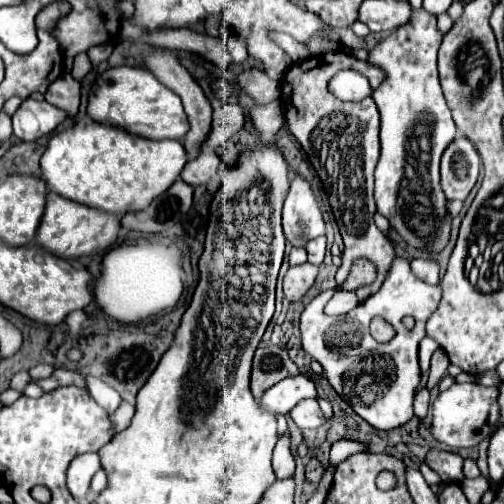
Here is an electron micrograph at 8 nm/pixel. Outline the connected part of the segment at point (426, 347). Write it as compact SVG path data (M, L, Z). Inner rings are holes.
M424 337L422 339L422 343L420 343L420 369L422 369L422 373L428 373L428 369L430 369L430 357L432 357L432 353L438 347L440 345L432 337Z

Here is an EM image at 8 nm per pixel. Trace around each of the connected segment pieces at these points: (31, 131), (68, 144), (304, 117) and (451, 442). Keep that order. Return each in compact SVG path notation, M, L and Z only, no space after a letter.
M28 97L12 115L12 127L20 141L36 141L52 133L64 119L66 113L62 113L58 107L52 107L48 101L34 101Z
M74 123L62 133L56 133L42 159L40 159L40 169L42 169L42 179L46 181L48 189L82 205L114 213L118 217L130 213L130 211L142 211L154 197L164 193L180 175L182 167L186 165L186 153L180 141L150 141L142 137L134 137L118 127L112 125L102 125L102 123Z
M326 53L302 63L294 63L286 73L286 81L282 81L282 105L286 123L292 135L302 145L308 161L316 169L322 187L328 195L334 219L340 227L340 235L344 239L342 267L336 273L336 283L342 285L352 269L354 259L368 259L376 265L376 279L372 285L362 285L358 289L358 299L364 301L370 293L376 293L388 273L390 259L394 259L392 243L380 233L374 225L374 165L380 157L380 141L378 141L378 109L372 97L362 101L340 101L328 91L328 83L334 73L342 69L354 69L370 79L370 89L378 89L382 83L382 71L376 65L356 59L350 53Z
M456 383L442 391L432 403L432 435L454 449L476 447L482 439L490 437L500 421L498 387L484 387L480 383Z

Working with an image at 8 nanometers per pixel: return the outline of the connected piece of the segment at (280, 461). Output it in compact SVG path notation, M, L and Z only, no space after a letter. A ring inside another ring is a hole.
M286 431L284 435L278 435L272 465L274 465L274 473L278 479L290 477L294 473L294 455L290 449L290 431Z

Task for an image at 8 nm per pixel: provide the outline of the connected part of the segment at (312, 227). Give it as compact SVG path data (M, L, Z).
M302 175L292 177L290 191L282 211L284 235L294 247L304 247L308 241L324 235L324 219L310 183Z

